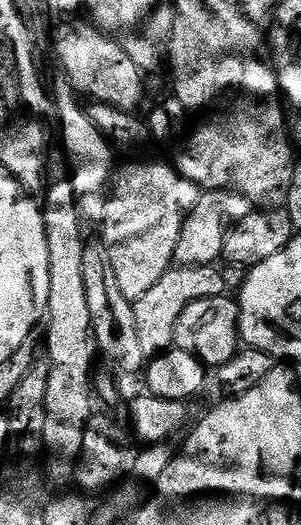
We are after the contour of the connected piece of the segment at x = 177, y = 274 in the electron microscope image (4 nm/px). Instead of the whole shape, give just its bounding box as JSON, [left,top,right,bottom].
[133,266,228,354]

